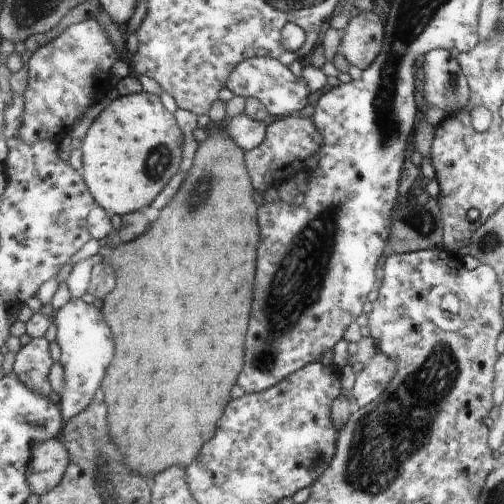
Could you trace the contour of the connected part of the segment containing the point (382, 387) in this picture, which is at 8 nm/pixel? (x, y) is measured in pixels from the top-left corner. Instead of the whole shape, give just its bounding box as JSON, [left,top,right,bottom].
[352,352,396,407]

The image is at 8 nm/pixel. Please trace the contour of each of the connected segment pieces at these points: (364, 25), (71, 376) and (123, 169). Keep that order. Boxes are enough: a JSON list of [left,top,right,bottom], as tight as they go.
[[339,11,384,70],[55,298,116,420],[83,95,184,217]]

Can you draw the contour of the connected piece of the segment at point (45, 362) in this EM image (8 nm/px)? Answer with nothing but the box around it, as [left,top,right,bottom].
[14,338,56,397]

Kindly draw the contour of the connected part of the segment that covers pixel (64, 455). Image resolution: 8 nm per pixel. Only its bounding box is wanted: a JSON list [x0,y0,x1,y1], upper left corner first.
[29,438,70,497]

